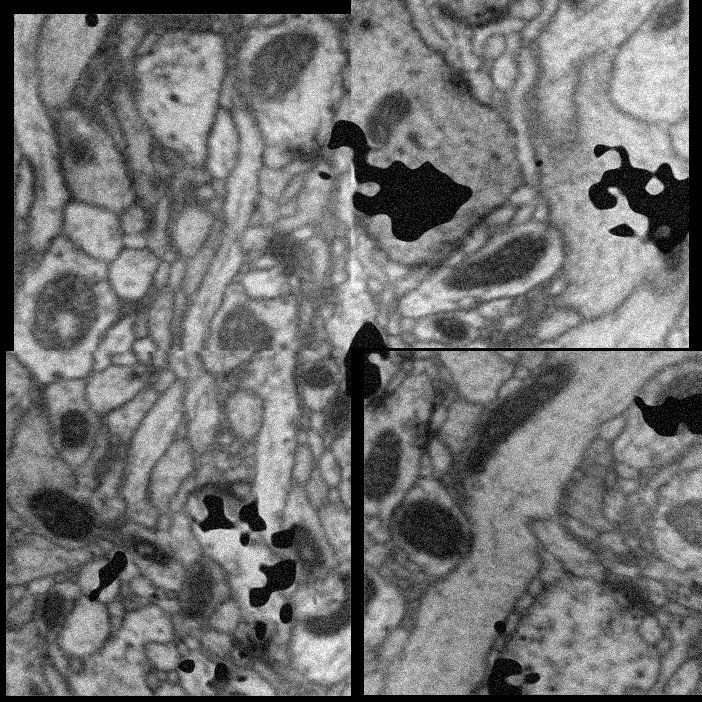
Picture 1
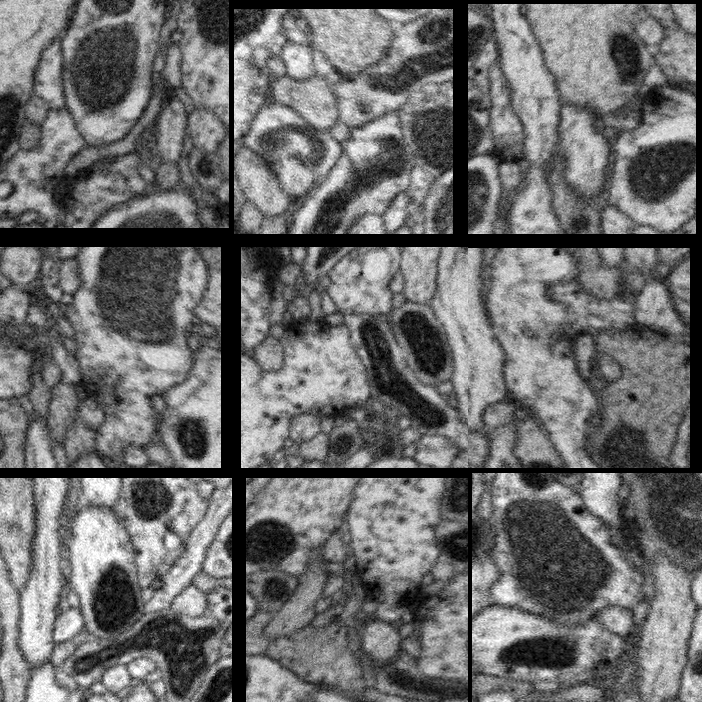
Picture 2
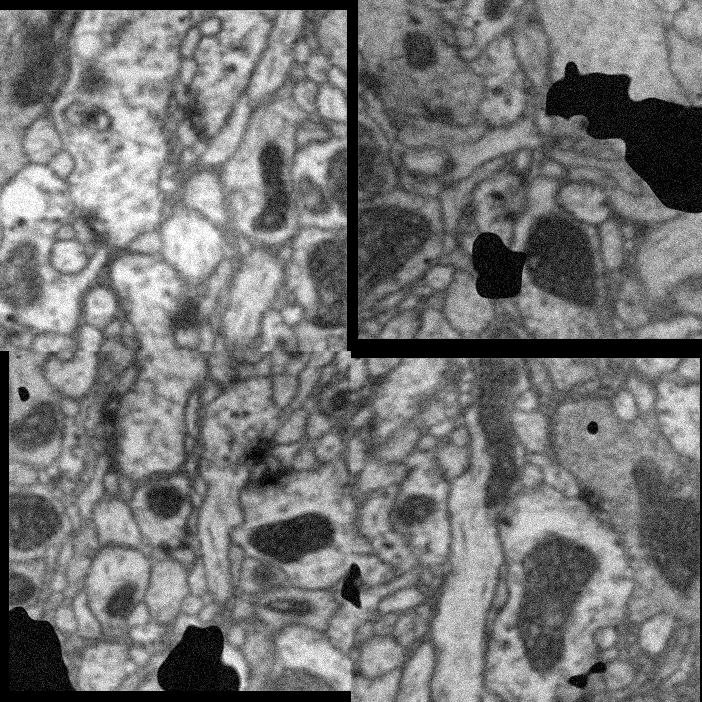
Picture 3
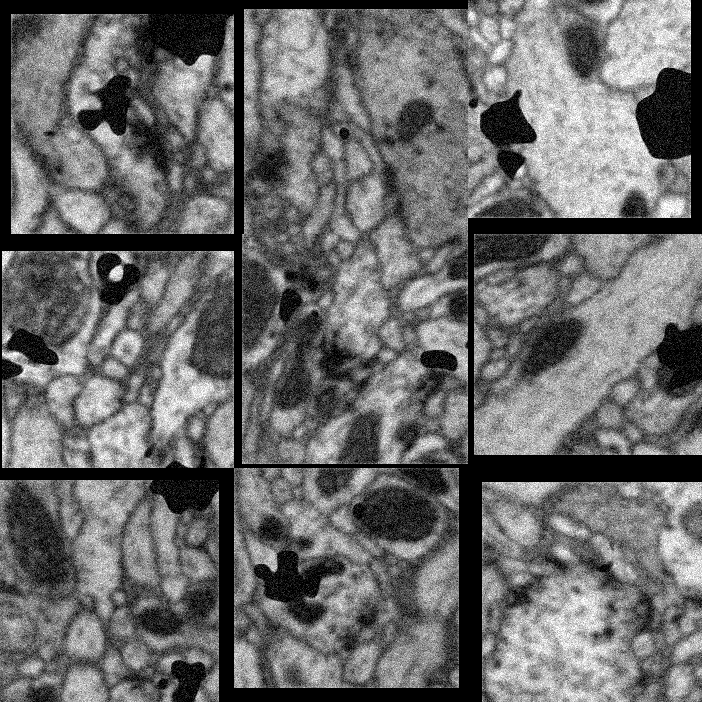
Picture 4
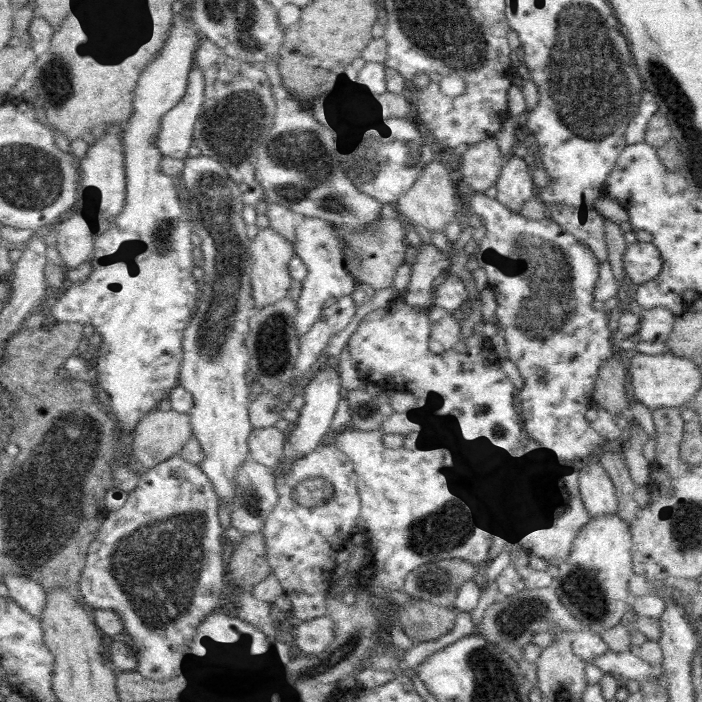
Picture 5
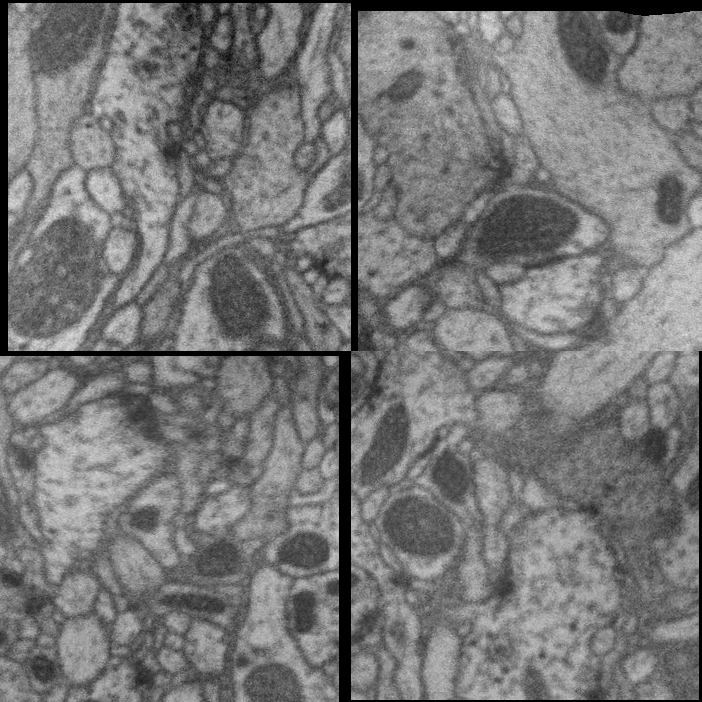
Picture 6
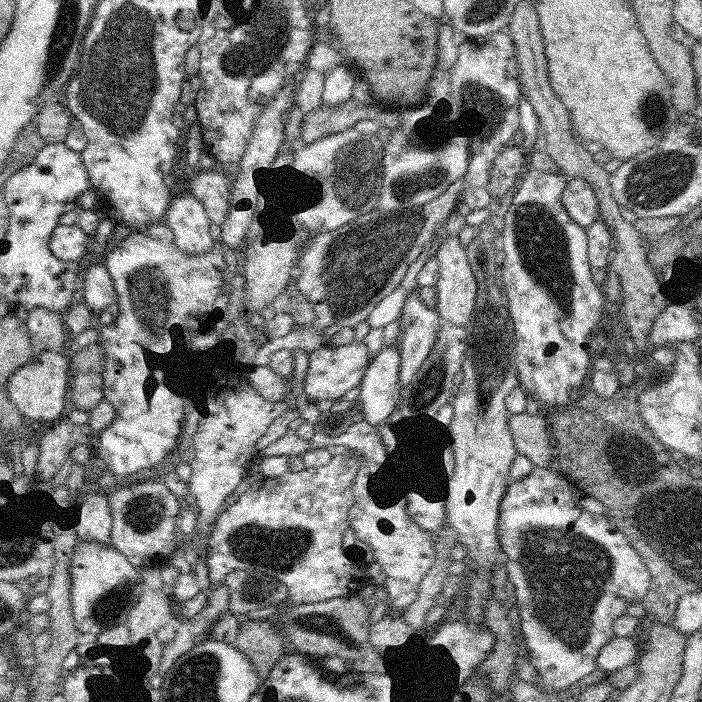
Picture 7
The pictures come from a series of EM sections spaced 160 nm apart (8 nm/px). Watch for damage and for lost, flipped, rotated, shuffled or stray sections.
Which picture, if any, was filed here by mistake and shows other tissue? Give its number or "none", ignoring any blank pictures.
none

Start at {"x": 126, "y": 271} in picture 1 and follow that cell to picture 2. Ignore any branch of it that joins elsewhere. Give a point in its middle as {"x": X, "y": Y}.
{"x": 21, "y": 262}

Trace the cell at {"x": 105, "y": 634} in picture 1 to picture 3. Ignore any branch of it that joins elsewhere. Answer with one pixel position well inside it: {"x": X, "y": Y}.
{"x": 118, "y": 579}

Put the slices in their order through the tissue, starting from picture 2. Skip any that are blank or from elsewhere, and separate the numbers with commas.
2, 5, 7, 3, 6, 4, 1

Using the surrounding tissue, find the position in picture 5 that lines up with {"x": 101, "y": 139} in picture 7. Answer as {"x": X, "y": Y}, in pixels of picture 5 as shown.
{"x": 606, "y": 141}

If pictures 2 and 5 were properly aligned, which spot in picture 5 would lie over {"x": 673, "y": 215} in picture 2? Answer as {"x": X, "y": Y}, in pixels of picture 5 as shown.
{"x": 11, "y": 214}

